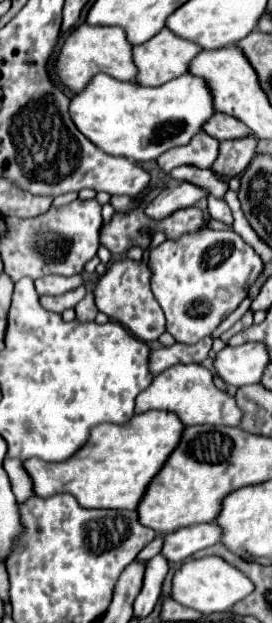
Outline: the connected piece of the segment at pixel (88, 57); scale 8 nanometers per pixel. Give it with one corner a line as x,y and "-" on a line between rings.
79,24
69,38
65,40
65,44
61,46
61,52
55,60
55,70
57,76
61,78
61,82
75,92
81,92
83,88
87,88
87,84
93,80
95,74
105,72
113,78
119,80
129,80
133,82
137,78
137,66
133,62
133,46
127,40
127,34
123,28
119,26
91,26
91,24

